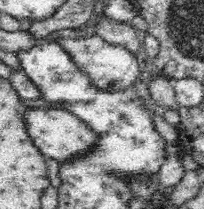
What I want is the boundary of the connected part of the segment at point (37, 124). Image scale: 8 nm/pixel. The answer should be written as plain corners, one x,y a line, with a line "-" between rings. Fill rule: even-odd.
26,107
22,121
40,153
54,159
66,159
90,143
93,136
80,119
64,108

